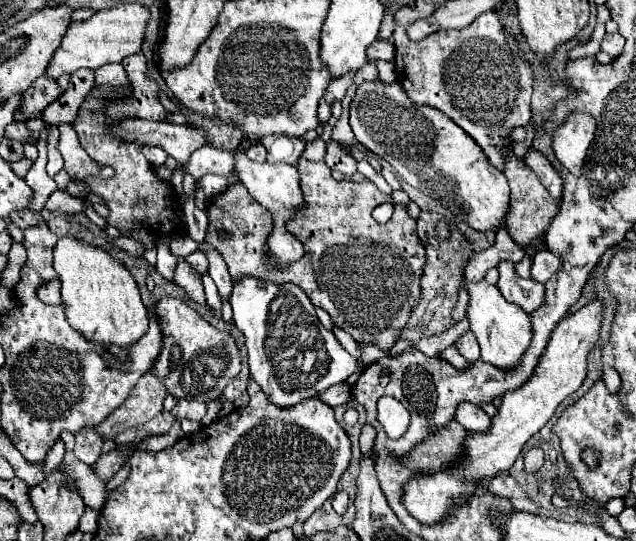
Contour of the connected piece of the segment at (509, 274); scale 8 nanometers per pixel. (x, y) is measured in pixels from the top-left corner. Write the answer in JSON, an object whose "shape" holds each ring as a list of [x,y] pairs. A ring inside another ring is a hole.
{"shape":[[[500,261],[498,271],[500,271],[498,289],[510,303],[518,305],[526,313],[536,311],[544,303],[544,285],[532,279],[522,279],[516,273],[512,261]]]}

